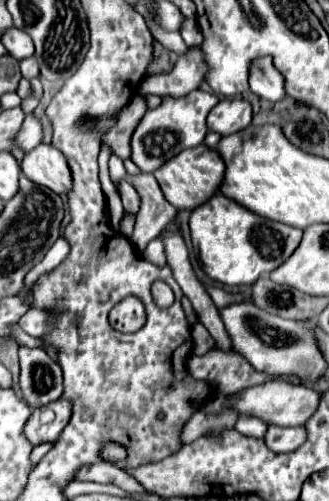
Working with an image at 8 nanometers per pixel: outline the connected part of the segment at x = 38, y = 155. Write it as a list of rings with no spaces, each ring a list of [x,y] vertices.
[[[40,144],[34,148],[34,152],[28,152],[20,162],[20,168],[22,174],[34,184],[46,186],[56,194],[66,194],[72,188],[66,156],[62,156],[62,152],[50,144]]]

